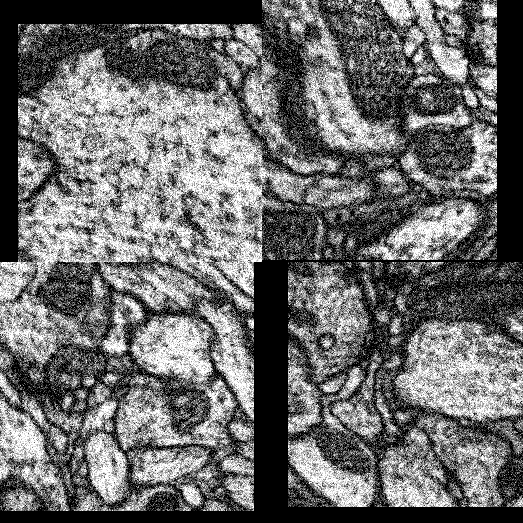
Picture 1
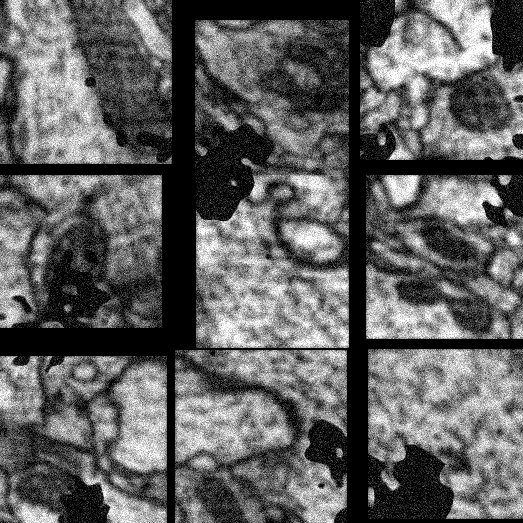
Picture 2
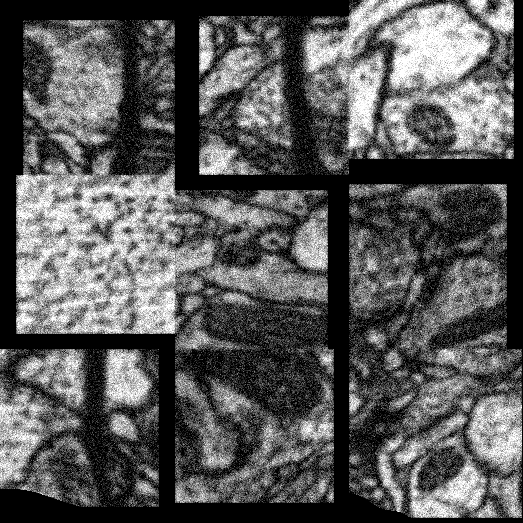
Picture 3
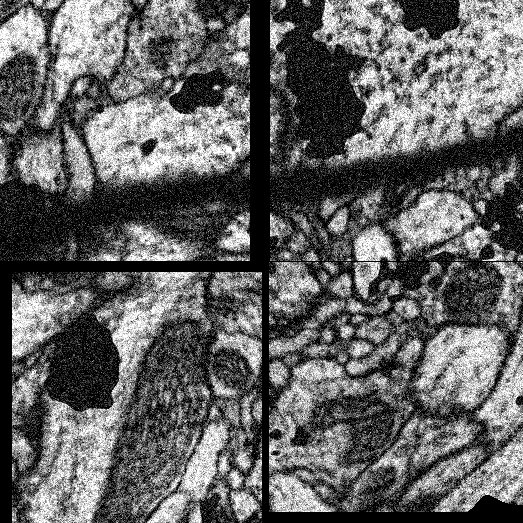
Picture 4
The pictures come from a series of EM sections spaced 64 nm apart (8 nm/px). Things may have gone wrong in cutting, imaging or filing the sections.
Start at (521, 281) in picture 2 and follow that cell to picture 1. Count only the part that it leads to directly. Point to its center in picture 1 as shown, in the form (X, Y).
(242, 55)

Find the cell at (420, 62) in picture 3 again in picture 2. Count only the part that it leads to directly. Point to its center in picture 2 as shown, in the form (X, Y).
(415, 61)

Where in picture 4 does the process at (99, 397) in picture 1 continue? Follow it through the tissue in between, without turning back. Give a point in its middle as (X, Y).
(378, 328)

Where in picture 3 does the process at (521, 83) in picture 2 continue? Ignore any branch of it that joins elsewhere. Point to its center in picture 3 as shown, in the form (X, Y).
(479, 117)

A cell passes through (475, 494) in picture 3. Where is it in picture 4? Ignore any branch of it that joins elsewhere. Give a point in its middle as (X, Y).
(8, 78)

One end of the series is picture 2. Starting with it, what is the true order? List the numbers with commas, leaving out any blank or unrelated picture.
2, 4, 1, 3

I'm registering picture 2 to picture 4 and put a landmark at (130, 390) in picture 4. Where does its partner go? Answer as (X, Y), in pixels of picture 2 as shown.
(95, 98)

